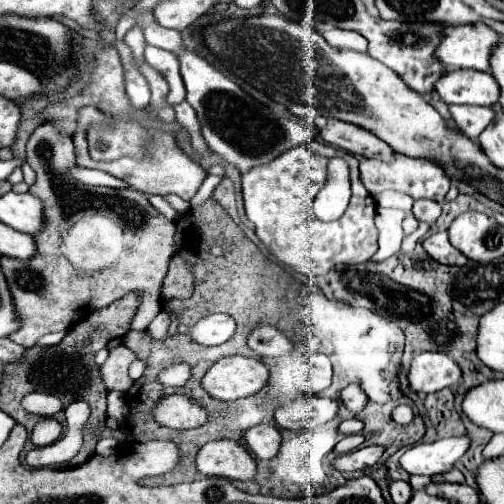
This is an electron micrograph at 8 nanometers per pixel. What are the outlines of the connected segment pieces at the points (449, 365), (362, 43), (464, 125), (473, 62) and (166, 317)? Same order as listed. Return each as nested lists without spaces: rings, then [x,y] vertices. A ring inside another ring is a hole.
[[[442,352],[418,354],[408,370],[408,386],[414,392],[438,392],[460,382],[460,368]]]
[[[334,28],[334,34],[326,32],[324,38],[332,46],[338,46],[338,48],[348,48],[348,50],[356,50],[356,52],[366,52],[368,50],[368,40],[360,32],[354,32],[354,30]]]
[[[450,106],[450,112],[456,124],[462,128],[462,132],[472,140],[476,140],[480,132],[496,118],[492,108],[482,106]]]
[[[482,22],[468,26],[452,26],[446,30],[446,38],[440,44],[436,56],[446,68],[474,68],[490,72],[492,48],[502,38]]]
[[[162,310],[162,312],[152,320],[152,324],[148,326],[148,332],[150,332],[152,340],[162,342],[162,340],[166,338],[166,334],[168,334],[168,324],[170,324],[170,314],[168,314],[166,310]]]

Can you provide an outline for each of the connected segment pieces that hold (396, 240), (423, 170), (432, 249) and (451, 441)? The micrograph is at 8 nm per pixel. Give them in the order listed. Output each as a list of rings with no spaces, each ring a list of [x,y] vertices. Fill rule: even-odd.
[[[376,208],[376,228],[380,232],[378,236],[378,246],[380,250],[370,259],[370,261],[381,262],[384,258],[396,254],[400,250],[402,242],[402,220],[404,220],[404,210],[394,210],[394,208]]]
[[[398,154],[392,162],[380,162],[374,158],[362,158],[360,160],[360,180],[366,186],[366,190],[374,196],[382,190],[398,190],[412,198],[430,198],[436,202],[444,202],[444,196],[452,184],[452,178],[444,172],[444,168],[438,162],[426,160],[426,158],[410,158],[406,154]]]
[[[436,232],[436,234],[428,236],[428,238],[424,238],[422,240],[422,246],[440,264],[464,266],[468,262],[468,258],[464,258],[464,254],[460,254],[456,248],[450,246],[446,232]]]
[[[458,436],[458,438],[440,438],[436,442],[420,442],[410,448],[400,456],[398,464],[404,472],[410,476],[414,474],[424,474],[424,476],[434,476],[448,472],[454,462],[468,450],[468,436]]]

